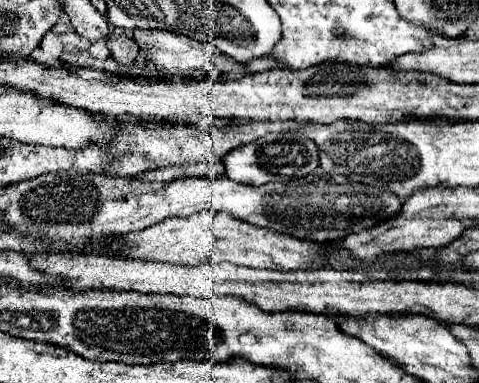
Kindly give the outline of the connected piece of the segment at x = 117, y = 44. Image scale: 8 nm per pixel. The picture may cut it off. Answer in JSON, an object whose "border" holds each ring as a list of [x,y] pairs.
{"border":[[[113,33],[113,35],[109,37],[109,43],[107,43],[113,59],[115,59],[119,65],[125,65],[125,67],[133,65],[135,59],[137,59],[137,53],[139,53],[137,43],[135,43],[133,39],[131,39],[131,43],[125,43],[127,39],[131,39],[131,37],[127,37],[125,33],[121,33],[121,35],[119,35],[119,33]]]}

